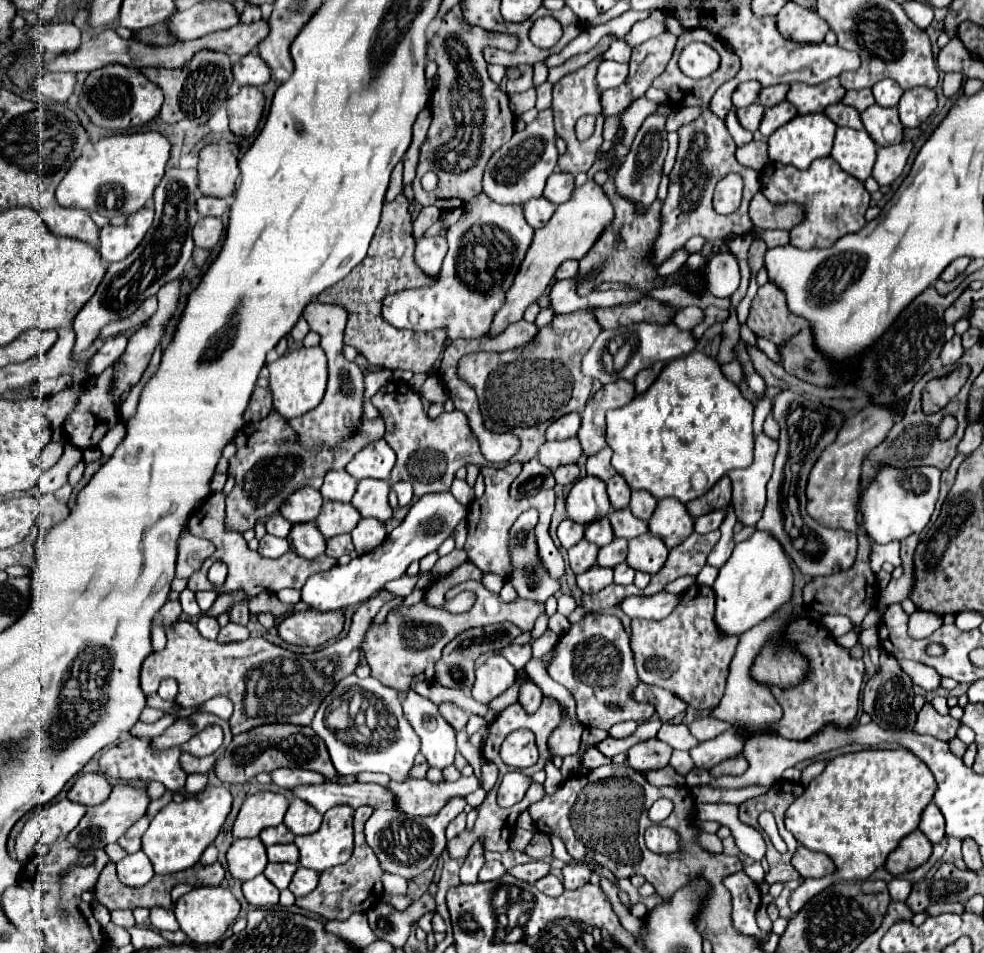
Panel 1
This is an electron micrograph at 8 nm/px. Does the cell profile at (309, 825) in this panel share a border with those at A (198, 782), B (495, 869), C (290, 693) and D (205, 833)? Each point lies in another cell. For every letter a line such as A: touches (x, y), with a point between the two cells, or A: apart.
A: apart
B: apart
C: apart
D: apart

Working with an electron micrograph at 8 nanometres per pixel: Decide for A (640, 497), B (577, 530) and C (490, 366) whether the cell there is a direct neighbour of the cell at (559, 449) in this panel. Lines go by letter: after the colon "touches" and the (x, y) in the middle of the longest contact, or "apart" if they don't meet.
A: apart
B: apart
C: touches (538, 449)

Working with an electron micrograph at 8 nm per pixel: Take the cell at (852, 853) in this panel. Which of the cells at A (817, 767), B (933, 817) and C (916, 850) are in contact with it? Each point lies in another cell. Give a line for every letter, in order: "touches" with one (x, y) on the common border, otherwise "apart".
A: touches (816, 776)
B: touches (922, 812)
C: touches (898, 844)

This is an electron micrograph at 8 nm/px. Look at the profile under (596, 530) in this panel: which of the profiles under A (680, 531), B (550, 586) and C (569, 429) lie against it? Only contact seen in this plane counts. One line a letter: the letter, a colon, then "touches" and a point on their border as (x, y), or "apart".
A: apart
B: apart
C: apart

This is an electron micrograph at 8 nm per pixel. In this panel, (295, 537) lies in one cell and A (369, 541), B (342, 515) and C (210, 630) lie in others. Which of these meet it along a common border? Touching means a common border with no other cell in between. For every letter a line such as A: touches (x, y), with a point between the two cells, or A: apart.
A: apart
B: touches (319, 531)
C: apart

